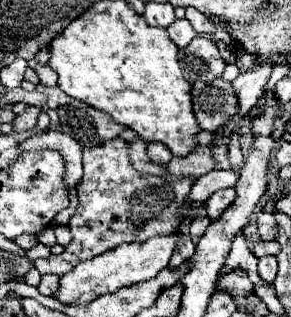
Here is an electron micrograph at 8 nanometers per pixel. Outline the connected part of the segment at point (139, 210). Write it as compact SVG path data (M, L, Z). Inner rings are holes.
M110 139L102 147L86 149L84 177L78 183L78 209L68 223L72 241L64 247L62 255L36 259L36 269L42 275L64 275L78 263L106 253L120 243L142 243L154 235L172 235L182 223L178 207L190 193L192 183L194 179L186 177L154 177L136 171L130 163L130 143L124 139Z

